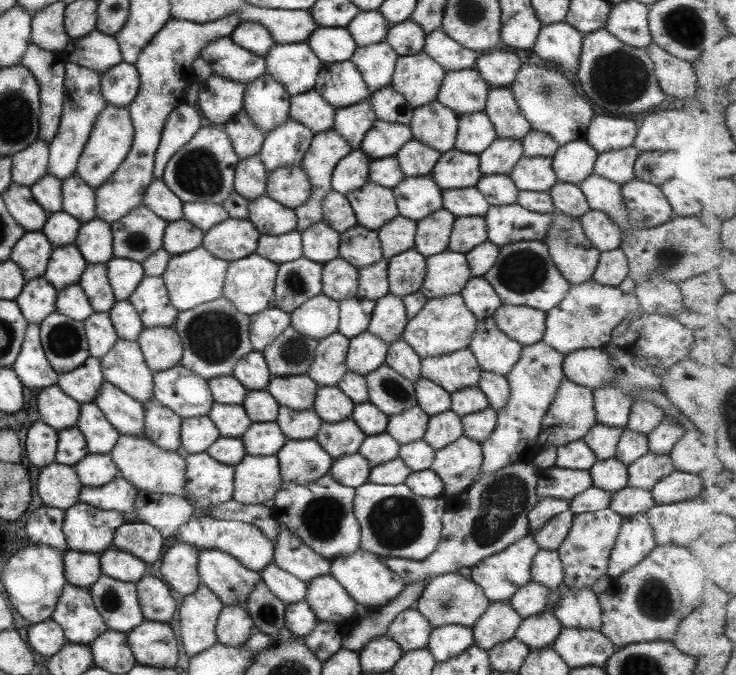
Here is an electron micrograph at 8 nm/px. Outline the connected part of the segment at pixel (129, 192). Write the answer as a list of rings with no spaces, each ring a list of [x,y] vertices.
[[[237,13],[202,24],[170,18],[149,43],[142,47],[137,60],[132,64],[139,74],[139,88],[135,98],[126,106],[133,126],[131,149],[108,180],[94,189],[97,219],[111,224],[142,204],[145,189],[153,180],[154,156],[165,119],[177,105],[184,102],[185,87],[192,81],[187,60],[199,57],[199,51],[207,43],[231,35],[239,24]]]

